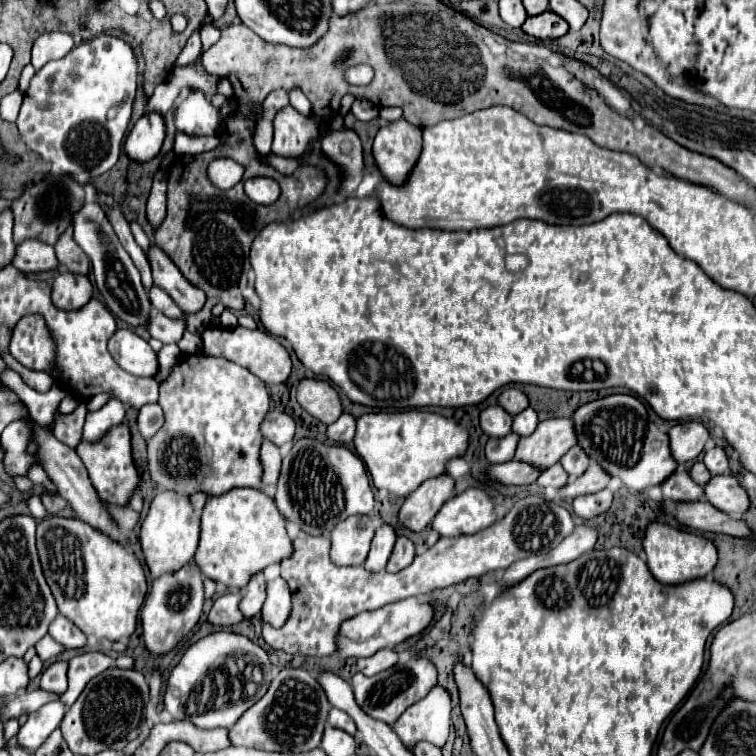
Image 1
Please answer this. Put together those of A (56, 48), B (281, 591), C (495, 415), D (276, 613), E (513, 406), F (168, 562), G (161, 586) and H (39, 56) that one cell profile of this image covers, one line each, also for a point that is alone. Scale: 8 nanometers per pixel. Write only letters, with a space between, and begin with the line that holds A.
A H
B D
C
E
F
G

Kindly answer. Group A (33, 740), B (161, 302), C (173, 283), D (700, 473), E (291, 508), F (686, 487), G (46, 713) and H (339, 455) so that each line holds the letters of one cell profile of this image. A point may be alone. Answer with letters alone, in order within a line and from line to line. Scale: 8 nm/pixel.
A G
B
C
D
E H
F

